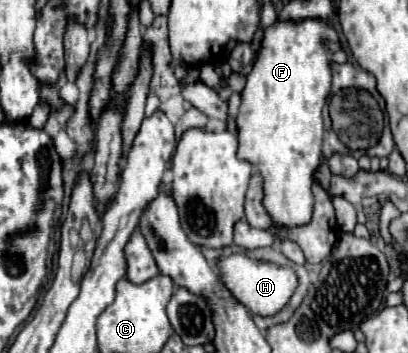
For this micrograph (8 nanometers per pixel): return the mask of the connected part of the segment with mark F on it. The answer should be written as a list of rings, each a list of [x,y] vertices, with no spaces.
[[[305,19],[299,23],[277,21],[263,35],[263,45],[257,61],[247,75],[245,89],[241,91],[241,107],[237,115],[239,151],[237,157],[255,165],[263,177],[263,203],[265,211],[277,227],[301,227],[313,215],[313,183],[315,171],[321,163],[323,145],[323,117],[321,109],[331,89],[331,53],[323,47],[323,39],[337,41],[337,31],[321,19]]]

